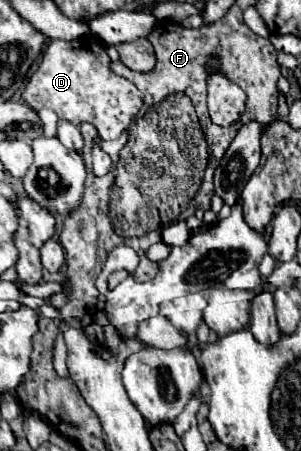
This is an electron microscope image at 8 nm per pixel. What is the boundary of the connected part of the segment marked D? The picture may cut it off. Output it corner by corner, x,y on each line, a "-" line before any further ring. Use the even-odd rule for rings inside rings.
95,34
71,42
49,40
45,44
41,64
31,74
21,96
37,112
41,108
51,108
61,120
75,126
89,122
97,128
99,138
115,140
139,114
143,96
133,82
117,76
109,64
111,60
105,52
105,44

